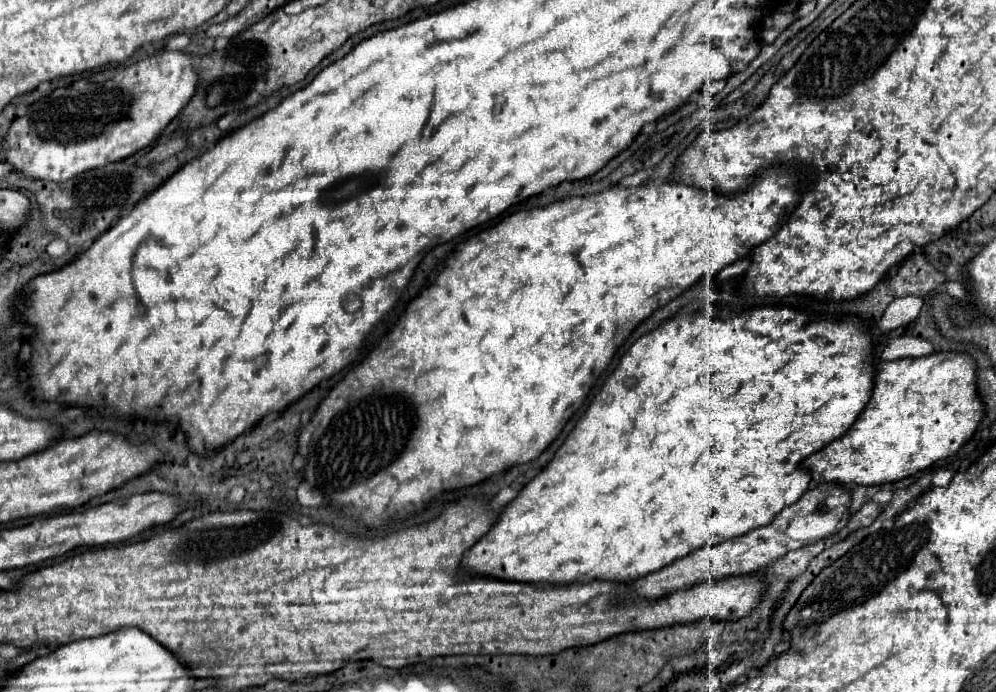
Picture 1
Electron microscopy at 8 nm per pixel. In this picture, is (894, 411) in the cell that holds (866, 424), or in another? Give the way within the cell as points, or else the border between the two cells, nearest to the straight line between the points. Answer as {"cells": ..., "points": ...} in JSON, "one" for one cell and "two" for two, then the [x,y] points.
{"cells":"one","points":[[880,417]]}

